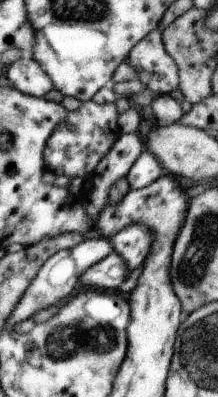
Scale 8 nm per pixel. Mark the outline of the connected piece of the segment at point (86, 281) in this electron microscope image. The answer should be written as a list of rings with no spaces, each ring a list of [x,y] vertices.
[[[113,252],[83,271],[78,277],[78,286],[87,290],[117,290],[127,277],[127,264]]]

